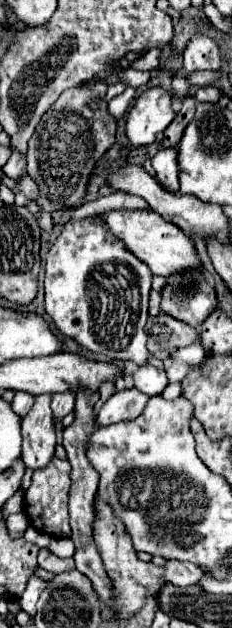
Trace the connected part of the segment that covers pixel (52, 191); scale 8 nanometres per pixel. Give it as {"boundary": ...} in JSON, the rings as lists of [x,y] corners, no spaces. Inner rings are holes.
{"boundary":[[[96,79],[90,87],[66,89],[66,93],[62,93],[42,115],[38,129],[30,139],[26,169],[40,189],[38,205],[48,213],[68,209],[82,201],[94,163],[114,145],[116,119],[108,113],[108,105],[104,103],[106,89],[108,83],[102,79]],[[96,99],[98,103],[92,107]]]}

